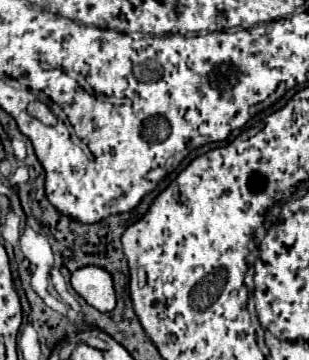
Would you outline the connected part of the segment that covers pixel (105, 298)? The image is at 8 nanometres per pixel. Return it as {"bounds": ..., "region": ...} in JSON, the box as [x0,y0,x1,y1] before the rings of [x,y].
{"bounds":[71,267,115,313],"region":[[[83,267],[71,275],[73,289],[101,313],[109,313],[115,307],[115,291],[111,275],[101,267]]]}

